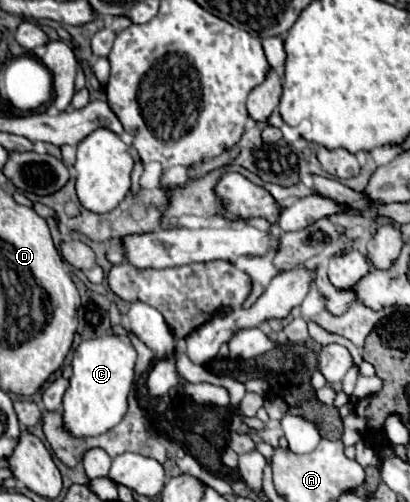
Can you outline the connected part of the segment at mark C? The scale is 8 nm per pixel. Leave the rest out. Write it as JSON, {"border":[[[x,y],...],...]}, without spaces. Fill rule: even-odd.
{"border":[[[103,336],[95,340],[85,340],[77,346],[73,354],[73,376],[71,384],[63,396],[63,428],[73,438],[99,436],[111,430],[127,412],[127,394],[133,384],[137,352],[129,342],[123,342],[117,336]]]}

